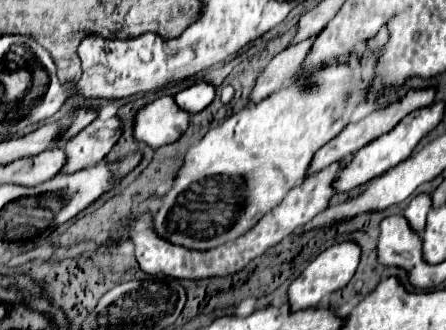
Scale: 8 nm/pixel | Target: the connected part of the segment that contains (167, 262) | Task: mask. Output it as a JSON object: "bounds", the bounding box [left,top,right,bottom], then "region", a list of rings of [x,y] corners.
{"bounds":[131,164,339,280],"region":[[[331,164],[325,170],[317,172],[315,176],[309,176],[307,180],[303,180],[303,184],[291,188],[291,192],[283,198],[283,204],[279,204],[275,210],[267,212],[259,224],[255,224],[255,228],[251,228],[247,234],[243,234],[241,238],[237,238],[237,242],[233,244],[225,244],[219,246],[215,250],[207,250],[207,252],[195,252],[195,250],[187,250],[181,246],[175,246],[163,238],[159,238],[151,228],[143,228],[143,230],[133,230],[131,238],[135,242],[135,256],[137,262],[141,266],[141,270],[149,276],[155,274],[165,274],[177,280],[203,280],[203,278],[223,278],[223,276],[231,276],[239,270],[243,270],[251,260],[255,260],[257,256],[265,254],[271,246],[279,244],[285,236],[289,236],[297,226],[307,224],[309,220],[313,220],[319,212],[323,212],[329,206],[329,200],[333,196],[333,188],[331,182],[335,180],[335,176],[339,174],[339,164]]]}

